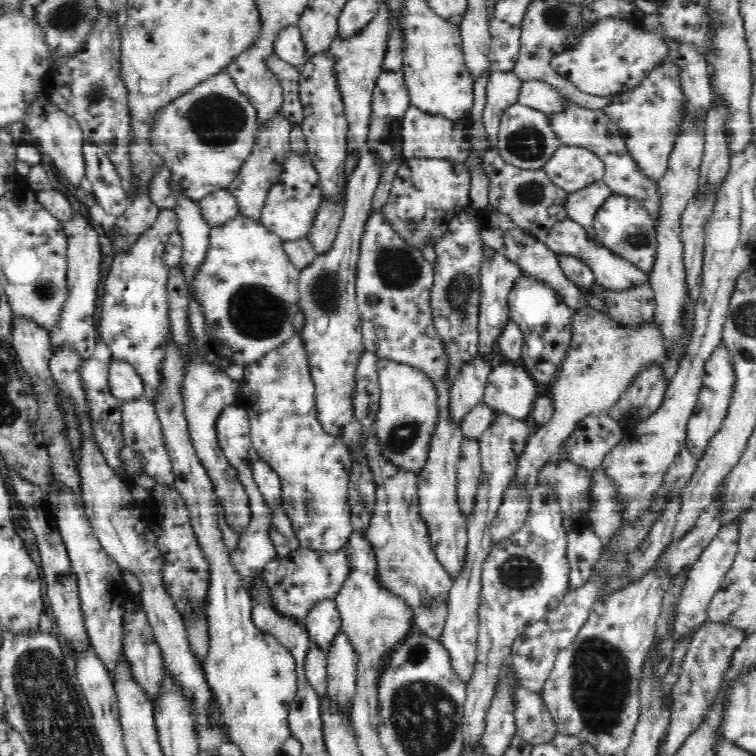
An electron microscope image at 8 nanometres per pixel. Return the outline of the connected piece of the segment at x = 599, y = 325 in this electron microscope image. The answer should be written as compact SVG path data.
M594 310L590 313L583 313L578 317L574 315L574 318L572 348L570 348L570 354L568 354L568 358L564 362L564 369L560 369L557 374L560 377L559 384L556 389L551 389L554 402L553 416L546 424L533 432L523 456L520 456L520 460L517 462L517 471L511 482L511 486L517 492L523 492L523 494L530 495L530 492L534 490L538 483L540 472L542 472L548 462L551 462L551 458L555 455L557 448L568 438L574 430L575 424L586 415L599 410L608 410L611 404L618 400L618 396L630 386L630 382L634 380L633 376L637 373L637 370L643 364L661 359L661 354L663 353L663 348L661 348L662 337L660 337L660 333L658 333L658 329L654 327L654 324L645 327L643 330L628 333L628 331L622 330L616 323L608 321L604 315Z

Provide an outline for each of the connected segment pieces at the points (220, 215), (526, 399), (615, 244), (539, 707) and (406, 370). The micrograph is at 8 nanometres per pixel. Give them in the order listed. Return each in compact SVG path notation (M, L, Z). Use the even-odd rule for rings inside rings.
M227 188L208 193L199 201L204 217L212 226L232 218L240 211L238 199Z
M496 364L487 379L484 402L490 408L514 418L530 419L539 395L536 393L536 382L522 366Z
M612 194L611 198L600 206L594 221L594 230L599 244L606 251L612 252L614 257L628 262L628 265L640 269L645 274L653 274L659 256L658 231L641 201Z
M520 688L516 692L516 701L517 730L523 734L523 738L535 746L552 741L558 731L543 699Z
M381 359L378 376L381 401L374 429L380 437L382 453L406 469L419 471L426 464L431 445L437 411L436 391L419 370L402 363Z

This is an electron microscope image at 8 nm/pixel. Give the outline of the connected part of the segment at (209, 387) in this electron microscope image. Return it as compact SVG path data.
M187 364L185 381L185 402L188 427L190 427L190 438L200 457L216 493L222 497L222 503L226 507L226 518L232 523L237 532L244 532L248 528L249 508L247 505L247 494L241 483L236 479L237 472L229 465L227 457L221 449L217 426L218 418L228 406L235 406L239 396L239 382L233 381L228 375L222 372L215 372L209 366L193 366Z

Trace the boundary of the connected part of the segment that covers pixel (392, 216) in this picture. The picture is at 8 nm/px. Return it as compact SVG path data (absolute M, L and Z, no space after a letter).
M449 158L404 159L389 192L387 204L384 206L386 218L390 219L394 229L412 246L422 246L421 242L432 237L434 242L444 232L445 226L456 216L455 208L465 210L470 206L471 172L465 161Z

